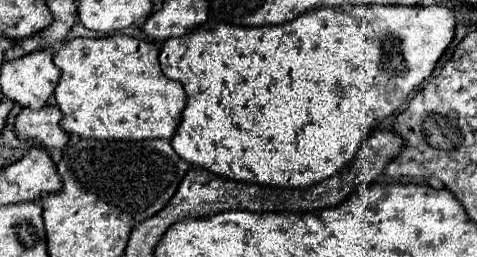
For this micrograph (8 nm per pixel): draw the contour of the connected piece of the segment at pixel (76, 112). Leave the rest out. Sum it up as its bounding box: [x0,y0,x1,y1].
[54,35,186,139]

